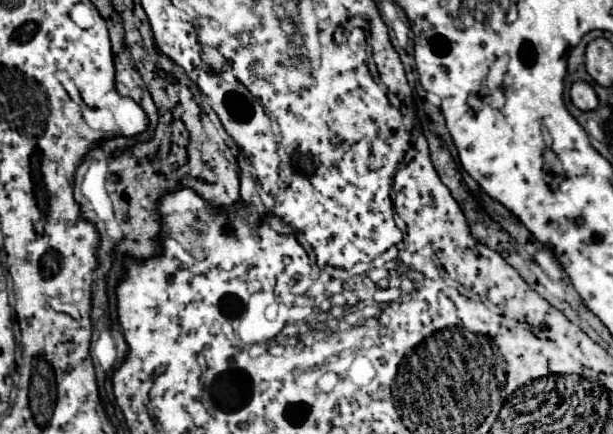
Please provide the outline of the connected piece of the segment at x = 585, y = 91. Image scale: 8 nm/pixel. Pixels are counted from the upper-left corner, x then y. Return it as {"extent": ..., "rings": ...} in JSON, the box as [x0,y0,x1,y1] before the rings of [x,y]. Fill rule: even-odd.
{"extent":[571,81,597,111],"rings":[[[577,81],[571,87],[571,101],[575,107],[579,107],[581,111],[591,111],[597,107],[597,95],[593,91],[593,87],[585,81]]]}

